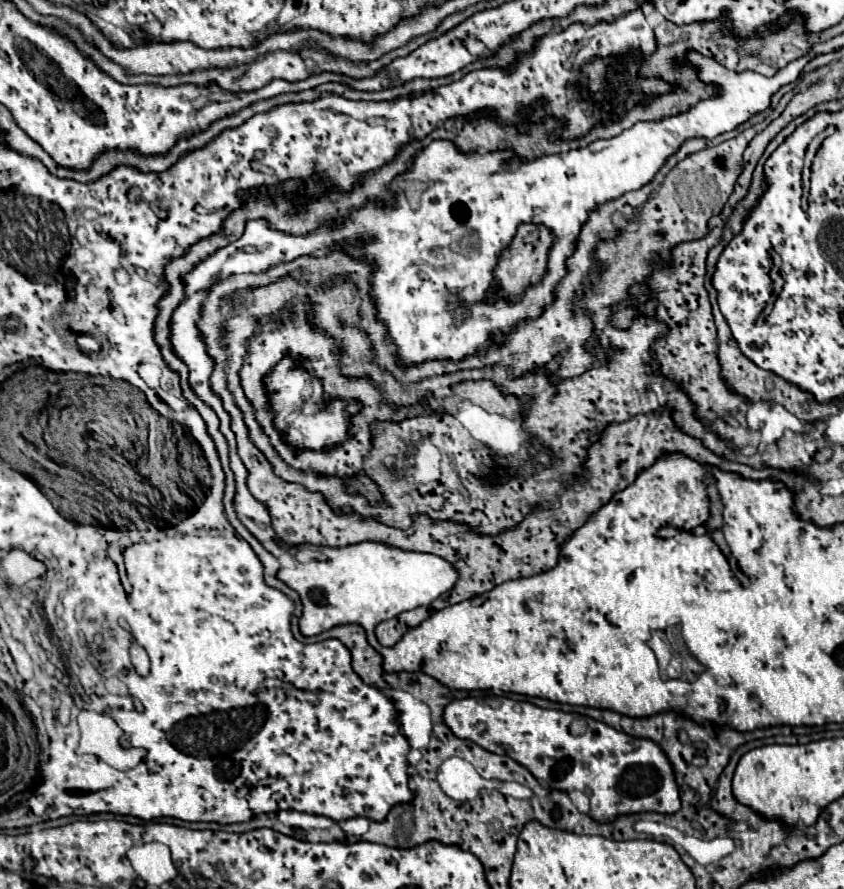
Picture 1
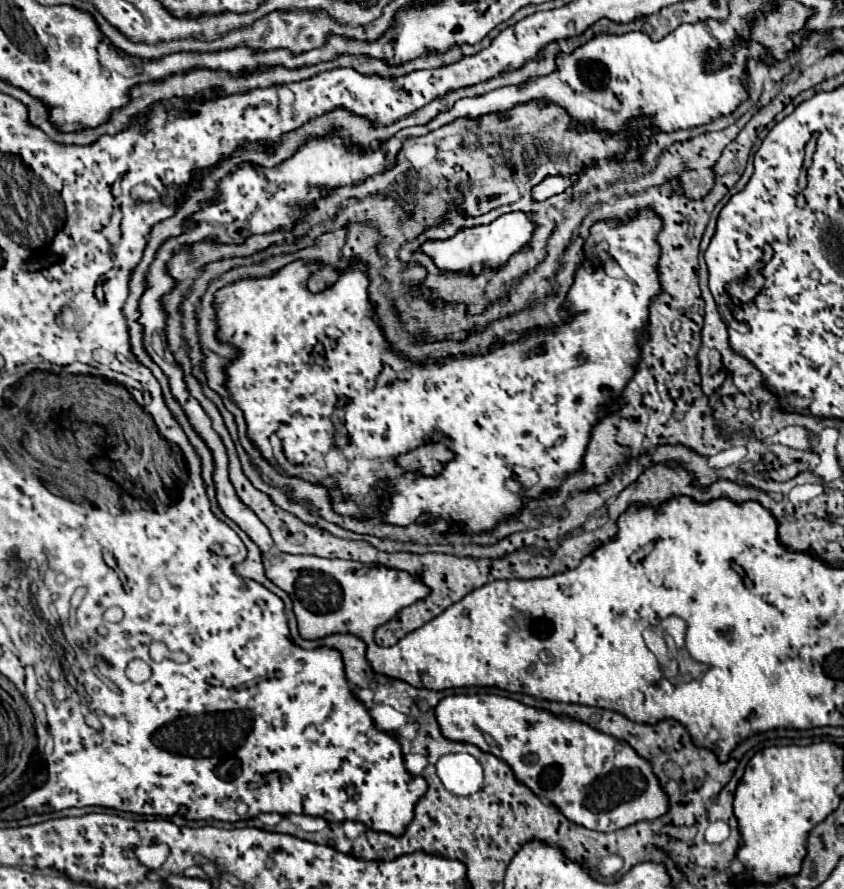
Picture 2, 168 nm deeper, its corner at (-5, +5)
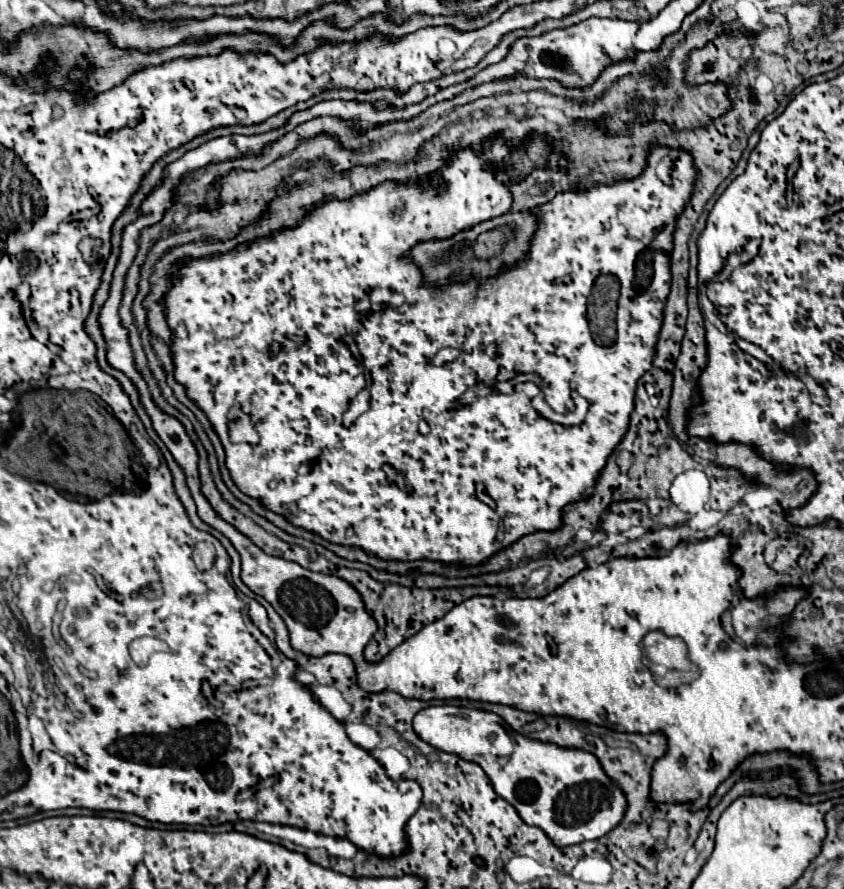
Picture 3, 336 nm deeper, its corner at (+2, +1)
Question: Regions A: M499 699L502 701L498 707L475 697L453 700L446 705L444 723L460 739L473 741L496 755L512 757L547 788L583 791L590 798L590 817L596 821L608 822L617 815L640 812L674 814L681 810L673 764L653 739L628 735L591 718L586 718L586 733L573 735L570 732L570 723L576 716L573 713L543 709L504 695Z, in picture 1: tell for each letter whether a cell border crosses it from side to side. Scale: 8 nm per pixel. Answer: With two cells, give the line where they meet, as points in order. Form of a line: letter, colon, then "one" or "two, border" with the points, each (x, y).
A: one

